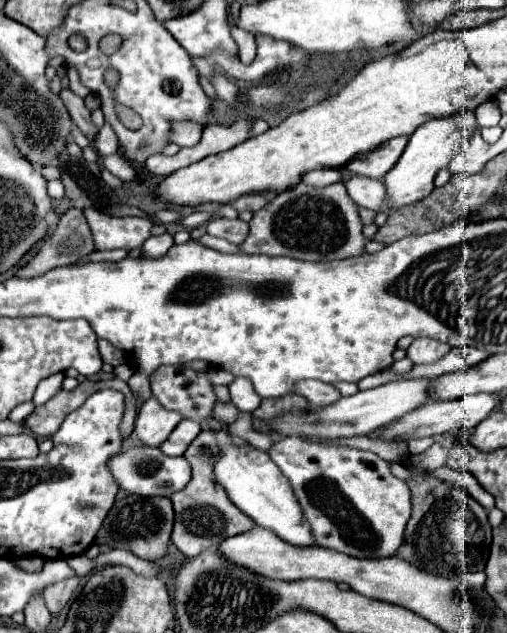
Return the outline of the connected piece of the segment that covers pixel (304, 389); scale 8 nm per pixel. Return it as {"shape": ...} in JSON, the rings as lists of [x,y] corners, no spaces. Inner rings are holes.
{"shape":[[[306,379],[306,381],[298,381],[294,385],[294,395],[300,395],[304,399],[308,399],[308,403],[312,407],[324,407],[330,403],[336,403],[340,399],[340,391],[334,389],[328,383],[322,381],[314,381],[314,379]]]}

